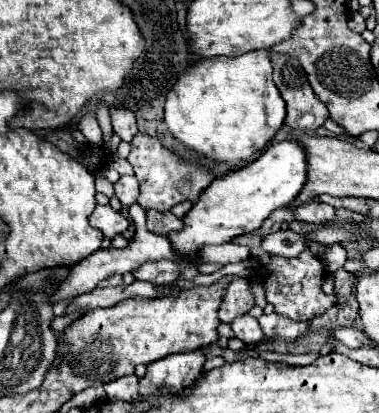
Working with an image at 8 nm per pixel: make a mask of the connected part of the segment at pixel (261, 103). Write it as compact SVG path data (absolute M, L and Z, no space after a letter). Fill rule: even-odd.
M250 51L240 57L216 57L196 61L182 73L182 77L178 77L174 87L168 91L164 111L166 125L180 143L216 161L250 159L276 135L286 115L284 99L280 97L280 91L272 81L272 63L268 51Z

